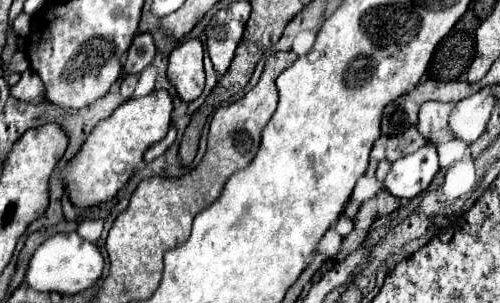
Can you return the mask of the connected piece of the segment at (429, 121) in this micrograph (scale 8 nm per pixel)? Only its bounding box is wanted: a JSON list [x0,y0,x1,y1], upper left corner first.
[417,102,455,148]

